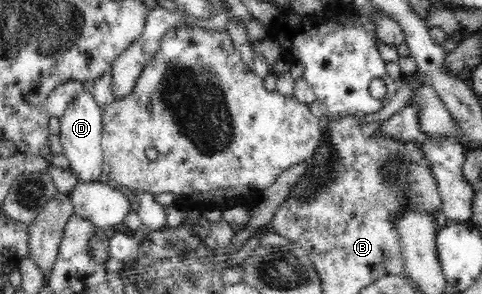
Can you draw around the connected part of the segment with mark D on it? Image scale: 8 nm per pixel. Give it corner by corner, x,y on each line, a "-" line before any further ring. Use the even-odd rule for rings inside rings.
91,81
83,82
85,90
79,92
67,104
64,114
60,117
60,141
63,147
63,154
70,162
70,167
67,168
76,177
78,182
94,182
104,179
103,176
103,150
101,147
101,140
103,135
102,130
102,113
104,110
97,104
93,92
94,83

